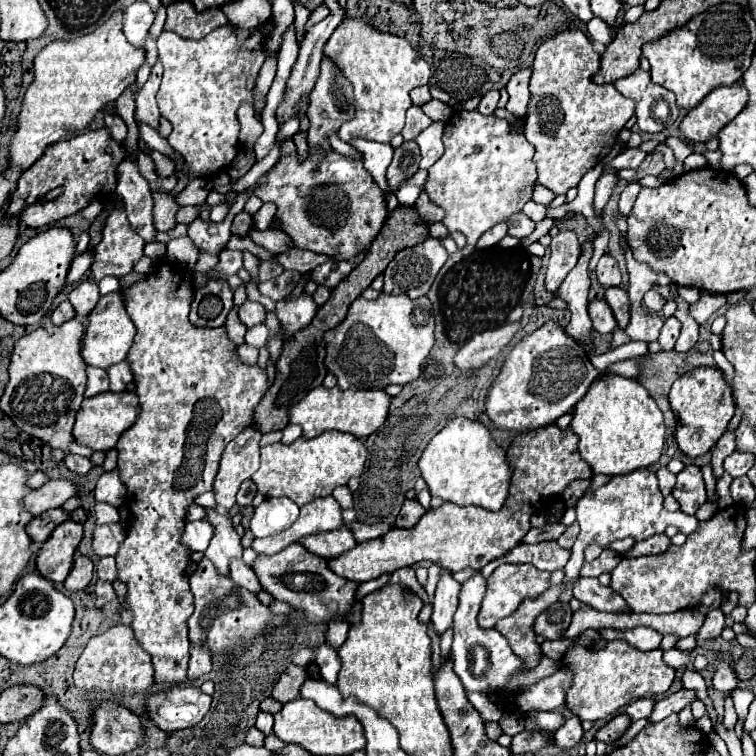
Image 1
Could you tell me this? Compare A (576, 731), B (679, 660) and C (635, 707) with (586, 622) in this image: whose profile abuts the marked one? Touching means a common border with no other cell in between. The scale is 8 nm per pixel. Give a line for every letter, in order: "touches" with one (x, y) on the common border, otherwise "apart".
A: apart
B: apart
C: apart

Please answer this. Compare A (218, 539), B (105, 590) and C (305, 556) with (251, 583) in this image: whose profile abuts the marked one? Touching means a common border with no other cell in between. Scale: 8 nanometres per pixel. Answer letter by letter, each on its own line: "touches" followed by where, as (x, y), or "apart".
A: touches (230, 560)
B: apart
C: touches (256, 576)

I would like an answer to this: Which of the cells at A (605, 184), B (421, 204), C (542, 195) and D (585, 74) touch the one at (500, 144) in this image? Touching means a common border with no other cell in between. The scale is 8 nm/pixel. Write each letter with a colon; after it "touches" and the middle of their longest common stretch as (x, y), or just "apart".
A: apart
B: touches (435, 203)
C: touches (532, 190)
D: touches (532, 154)

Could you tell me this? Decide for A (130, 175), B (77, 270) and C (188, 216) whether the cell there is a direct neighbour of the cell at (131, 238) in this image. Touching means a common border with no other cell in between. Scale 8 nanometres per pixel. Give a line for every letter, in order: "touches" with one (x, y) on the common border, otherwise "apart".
A: touches (132, 226)
B: touches (91, 260)
C: apart

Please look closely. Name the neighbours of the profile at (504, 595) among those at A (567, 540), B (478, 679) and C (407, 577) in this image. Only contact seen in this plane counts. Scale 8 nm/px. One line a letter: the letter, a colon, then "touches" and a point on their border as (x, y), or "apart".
A: apart
B: touches (479, 608)
C: apart

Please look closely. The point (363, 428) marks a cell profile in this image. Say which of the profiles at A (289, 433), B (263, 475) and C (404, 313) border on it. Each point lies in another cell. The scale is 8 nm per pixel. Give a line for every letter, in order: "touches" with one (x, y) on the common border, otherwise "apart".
A: touches (298, 425)
B: touches (331, 430)
C: touches (359, 388)

